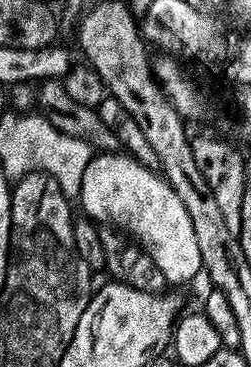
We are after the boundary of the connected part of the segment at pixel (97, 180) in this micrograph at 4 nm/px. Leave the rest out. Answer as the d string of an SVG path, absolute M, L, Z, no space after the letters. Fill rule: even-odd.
M96 153L89 168L85 168L77 202L83 205L82 213L92 222L106 224L134 239L146 254L153 256L153 264L161 268L161 276L172 287L191 282L204 273L197 235L193 233L185 204L181 204L181 196L173 192L162 173L141 165L130 154Z

